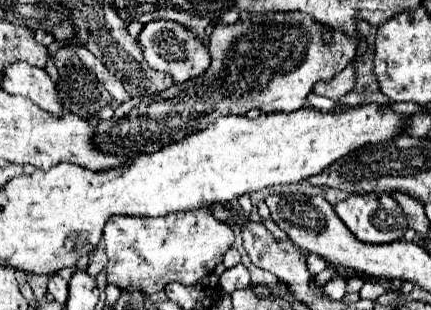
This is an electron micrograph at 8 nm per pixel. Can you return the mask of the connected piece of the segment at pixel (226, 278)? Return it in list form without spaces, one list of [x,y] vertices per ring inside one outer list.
[[[239,263],[239,265],[231,267],[231,269],[227,269],[227,271],[221,275],[219,283],[221,283],[221,289],[223,289],[225,293],[233,293],[233,291],[237,291],[237,289],[243,289],[243,287],[249,285],[249,271],[247,271],[245,265]]]

